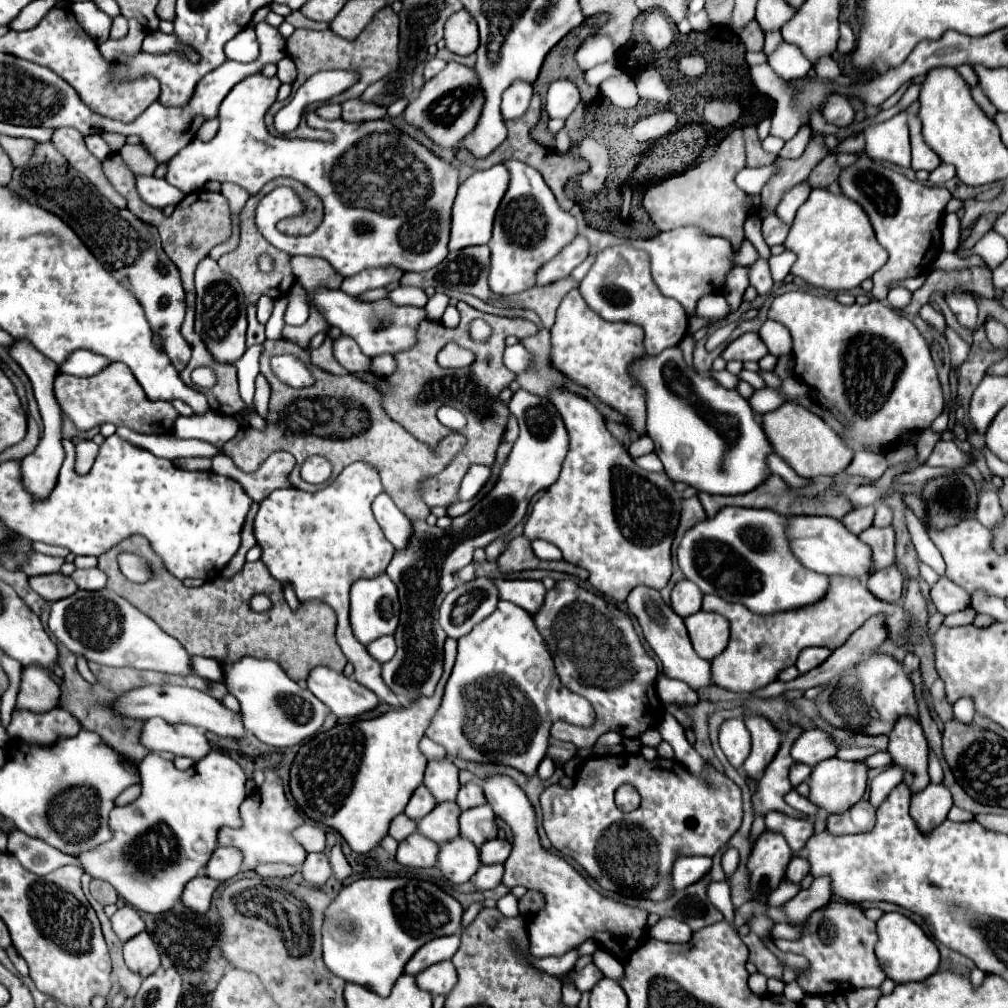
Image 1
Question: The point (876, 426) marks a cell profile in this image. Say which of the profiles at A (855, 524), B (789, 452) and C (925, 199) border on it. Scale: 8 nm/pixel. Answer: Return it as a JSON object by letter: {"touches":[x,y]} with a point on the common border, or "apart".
{"A":"apart","B":{"touches":[845,444]},"C":{"touches":[878,299]}}

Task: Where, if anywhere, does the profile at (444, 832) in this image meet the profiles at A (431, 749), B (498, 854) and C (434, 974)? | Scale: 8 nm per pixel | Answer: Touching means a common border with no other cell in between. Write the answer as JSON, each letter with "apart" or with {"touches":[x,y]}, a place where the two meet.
{"A":"apart","B":"apart","C":"apart"}

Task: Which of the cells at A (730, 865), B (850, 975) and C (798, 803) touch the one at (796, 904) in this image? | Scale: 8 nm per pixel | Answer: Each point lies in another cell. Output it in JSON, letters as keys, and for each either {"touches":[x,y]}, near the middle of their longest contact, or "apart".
{"A":"apart","B":{"touches":[814,911]},"C":"apart"}

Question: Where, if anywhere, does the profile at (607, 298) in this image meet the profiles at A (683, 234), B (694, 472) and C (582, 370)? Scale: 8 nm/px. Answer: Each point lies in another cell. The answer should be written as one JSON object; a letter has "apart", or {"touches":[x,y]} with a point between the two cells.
{"A":{"touches":[654,279]},"B":{"touches":[662,351]},"C":{"touches":[613,321]}}

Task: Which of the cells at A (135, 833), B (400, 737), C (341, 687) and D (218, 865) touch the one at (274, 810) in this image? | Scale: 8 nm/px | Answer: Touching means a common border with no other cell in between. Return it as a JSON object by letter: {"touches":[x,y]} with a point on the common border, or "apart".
{"A":{"touches":[231,826]},"B":{"touches":[299,809]},"C":"apart","D":{"touches":[238,850]}}

